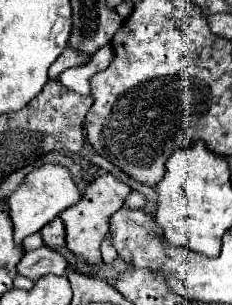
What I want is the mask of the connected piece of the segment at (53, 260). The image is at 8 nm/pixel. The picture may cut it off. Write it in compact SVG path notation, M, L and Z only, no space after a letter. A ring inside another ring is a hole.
M38 247L34 251L26 251L18 263L18 273L36 281L42 275L64 275L66 259L50 247Z

